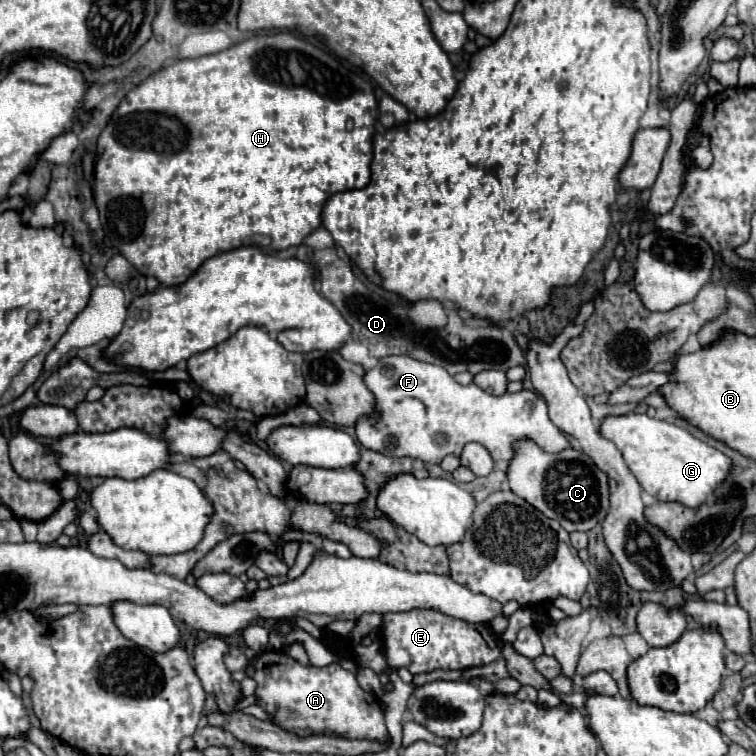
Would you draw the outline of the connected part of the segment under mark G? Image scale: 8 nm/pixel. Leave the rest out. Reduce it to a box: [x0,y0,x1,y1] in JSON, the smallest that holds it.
[599,413,731,507]

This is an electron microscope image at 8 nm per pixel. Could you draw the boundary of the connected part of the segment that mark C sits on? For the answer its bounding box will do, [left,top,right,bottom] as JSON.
[507,439,611,533]

